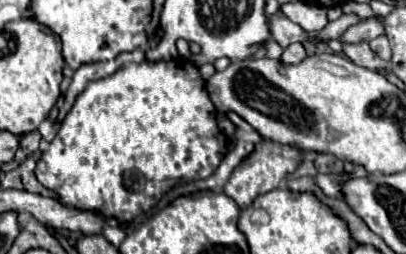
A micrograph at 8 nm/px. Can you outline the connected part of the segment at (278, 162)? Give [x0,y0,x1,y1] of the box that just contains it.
[223,137,303,209]

